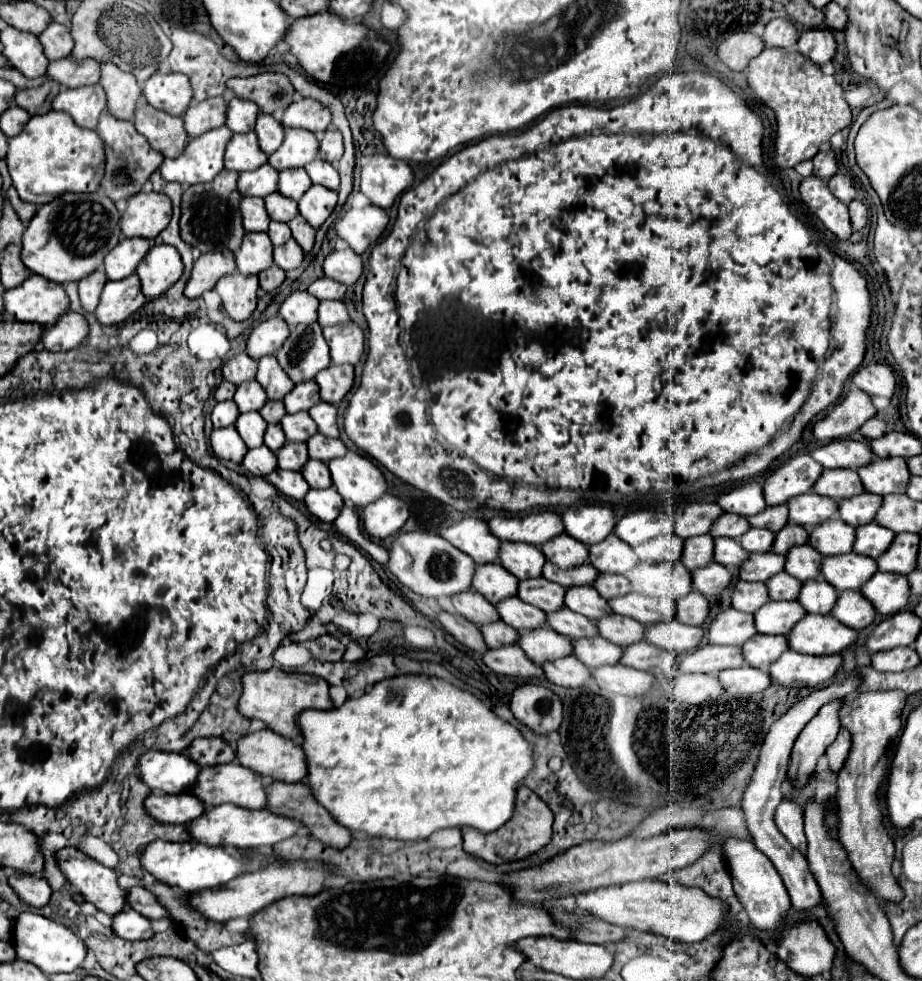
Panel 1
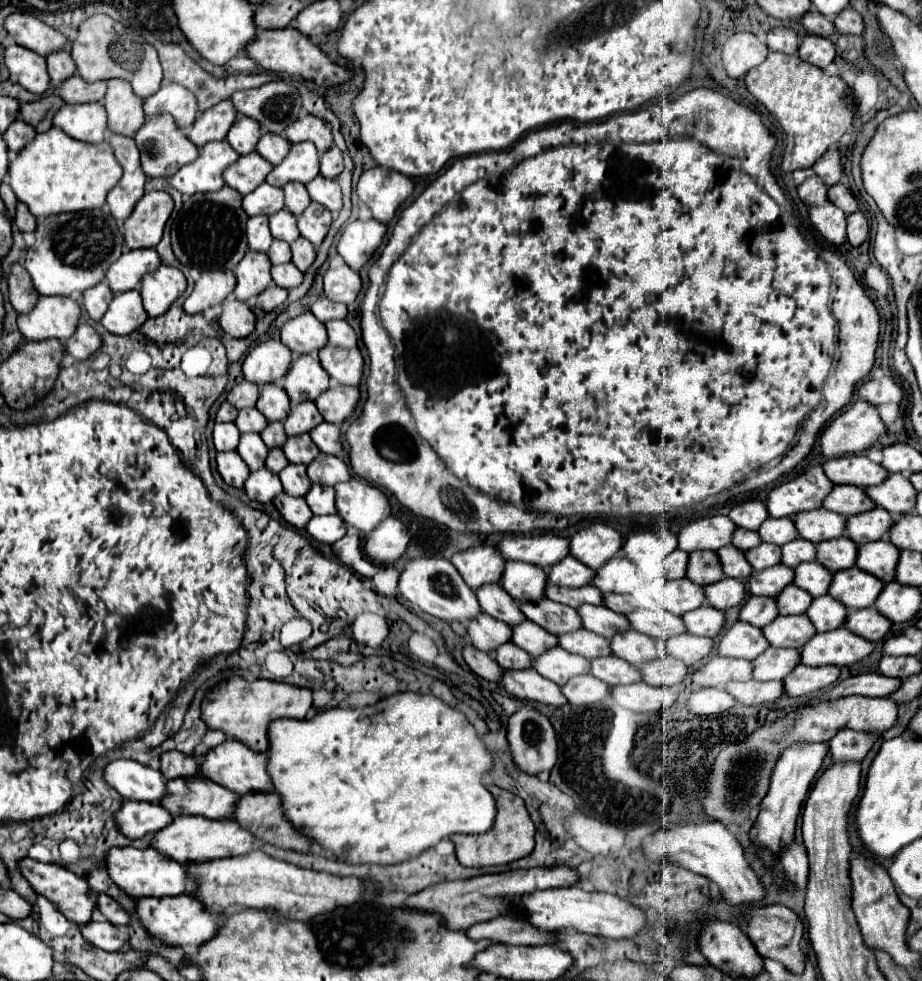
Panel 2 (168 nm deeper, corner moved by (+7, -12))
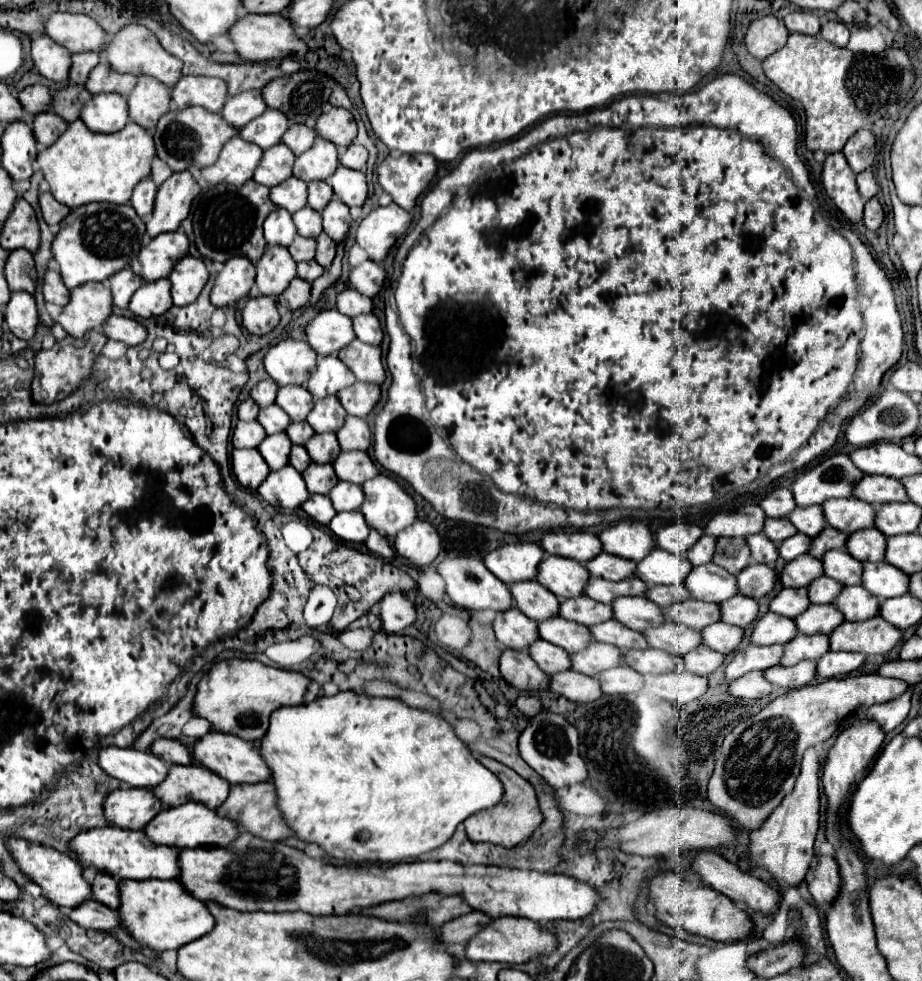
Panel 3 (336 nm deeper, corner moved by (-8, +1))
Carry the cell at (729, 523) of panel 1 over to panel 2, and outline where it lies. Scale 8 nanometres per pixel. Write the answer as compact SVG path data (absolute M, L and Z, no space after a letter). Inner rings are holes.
M737 529L733 535L733 545L741 551L749 551L757 545L761 545L761 537L757 531L749 531L749 529Z

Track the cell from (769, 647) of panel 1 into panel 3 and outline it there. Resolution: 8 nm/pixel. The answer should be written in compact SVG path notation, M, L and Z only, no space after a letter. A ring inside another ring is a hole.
M798 634L788 644L784 644L784 654L780 658L782 666L794 666L800 660L818 660L824 652L828 652L828 636L824 634Z

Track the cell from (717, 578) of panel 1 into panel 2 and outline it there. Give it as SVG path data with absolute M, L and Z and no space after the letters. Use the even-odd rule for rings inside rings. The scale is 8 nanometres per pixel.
M721 579L713 585L705 587L705 595L707 595L707 603L715 609L729 609L729 607L737 607L743 603L745 599L745 583L737 581L737 579Z

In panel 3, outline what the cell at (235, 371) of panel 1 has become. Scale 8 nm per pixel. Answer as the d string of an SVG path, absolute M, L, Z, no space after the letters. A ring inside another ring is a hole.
M266 378L266 380L258 382L258 384L250 390L250 396L256 400L256 404L258 404L260 408L264 408L264 406L268 406L268 404L272 404L272 402L276 400L276 388L278 388L278 384L276 384L274 380Z

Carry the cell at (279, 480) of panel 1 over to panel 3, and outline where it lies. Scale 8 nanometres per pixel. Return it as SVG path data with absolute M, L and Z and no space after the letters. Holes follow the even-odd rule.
M310 494L310 498L302 504L302 510L320 524L328 524L328 520L332 520L332 516L336 514L328 496L320 496L320 494Z

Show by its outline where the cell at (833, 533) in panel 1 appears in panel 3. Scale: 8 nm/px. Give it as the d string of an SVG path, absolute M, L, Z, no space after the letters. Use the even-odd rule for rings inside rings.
M876 528L856 530L846 540L846 550L858 562L880 562L884 560L884 540L886 536Z

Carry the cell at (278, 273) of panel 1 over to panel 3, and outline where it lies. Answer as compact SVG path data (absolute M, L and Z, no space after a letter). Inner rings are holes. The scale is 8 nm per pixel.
M294 278L290 286L280 294L278 304L282 304L288 310L296 310L296 308L304 308L308 298L310 298L310 282L302 278Z

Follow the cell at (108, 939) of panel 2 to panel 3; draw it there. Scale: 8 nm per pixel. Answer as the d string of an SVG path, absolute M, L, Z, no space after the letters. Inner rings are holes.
M86 900L80 904L80 908L74 908L68 912L68 918L74 920L76 924L100 932L110 932L120 926L120 914L118 910L112 910L98 900Z

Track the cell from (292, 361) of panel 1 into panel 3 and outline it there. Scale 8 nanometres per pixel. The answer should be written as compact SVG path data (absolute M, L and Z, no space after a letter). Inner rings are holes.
M328 354L322 356L316 364L316 370L312 372L312 376L306 382L306 390L318 400L330 394L338 394L340 388L352 386L356 382L356 378L352 376L352 372L348 372L348 366L344 362L340 362L340 358L336 358L336 354Z

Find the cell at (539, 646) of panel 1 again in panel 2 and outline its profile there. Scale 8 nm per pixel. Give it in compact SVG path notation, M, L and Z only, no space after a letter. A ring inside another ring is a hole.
M553 647L541 657L535 657L533 669L557 685L565 685L571 677L589 673L589 659L573 655L561 647Z

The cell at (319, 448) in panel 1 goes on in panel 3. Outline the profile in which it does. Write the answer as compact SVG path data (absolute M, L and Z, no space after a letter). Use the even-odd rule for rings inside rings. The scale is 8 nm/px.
M342 450L338 458L332 462L332 466L340 480L352 484L364 484L368 478L378 474L378 468L370 460L370 456L362 450L350 450L350 452Z

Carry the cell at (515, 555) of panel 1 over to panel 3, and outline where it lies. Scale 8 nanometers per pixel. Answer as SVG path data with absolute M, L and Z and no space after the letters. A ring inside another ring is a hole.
M546 556L538 564L536 582L548 588L558 598L572 598L584 594L584 580L590 576L584 572L584 566L572 558Z

